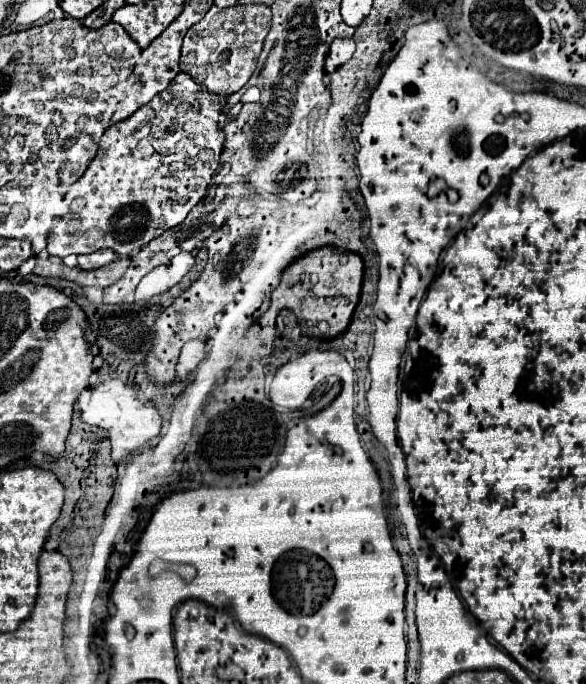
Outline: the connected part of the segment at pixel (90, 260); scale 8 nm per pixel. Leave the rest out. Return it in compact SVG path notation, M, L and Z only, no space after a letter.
M101 249L90 255L78 255L78 265L82 269L98 269L110 265L116 259L116 253L111 249Z

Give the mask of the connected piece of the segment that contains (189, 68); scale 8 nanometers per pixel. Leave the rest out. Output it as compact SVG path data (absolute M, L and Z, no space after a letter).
M212 5L204 19L192 25L184 37L180 71L192 75L198 83L204 83L212 93L232 95L252 77L258 55L262 53L264 37L270 31L270 21L270 7L264 5L236 5L228 9Z

